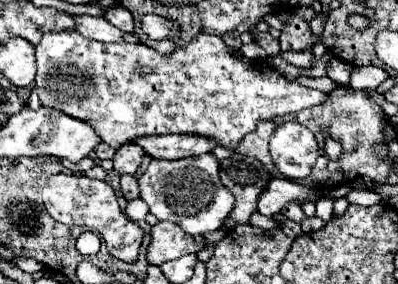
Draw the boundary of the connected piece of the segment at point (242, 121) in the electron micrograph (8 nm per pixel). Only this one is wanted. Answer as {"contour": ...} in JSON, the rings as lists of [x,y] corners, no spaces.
{"contour":[[[61,31],[43,35],[37,45],[37,77],[35,87],[41,105],[55,107],[77,119],[91,123],[97,135],[113,149],[127,141],[147,135],[197,133],[217,139],[225,149],[235,149],[243,135],[255,131],[259,121],[273,121],[277,115],[295,113],[327,99],[317,89],[307,89],[297,81],[287,81],[271,65],[249,61],[239,51],[227,47],[221,37],[201,33],[187,47],[177,47],[171,55],[161,55],[147,45],[131,43],[99,43],[77,31]]]}

